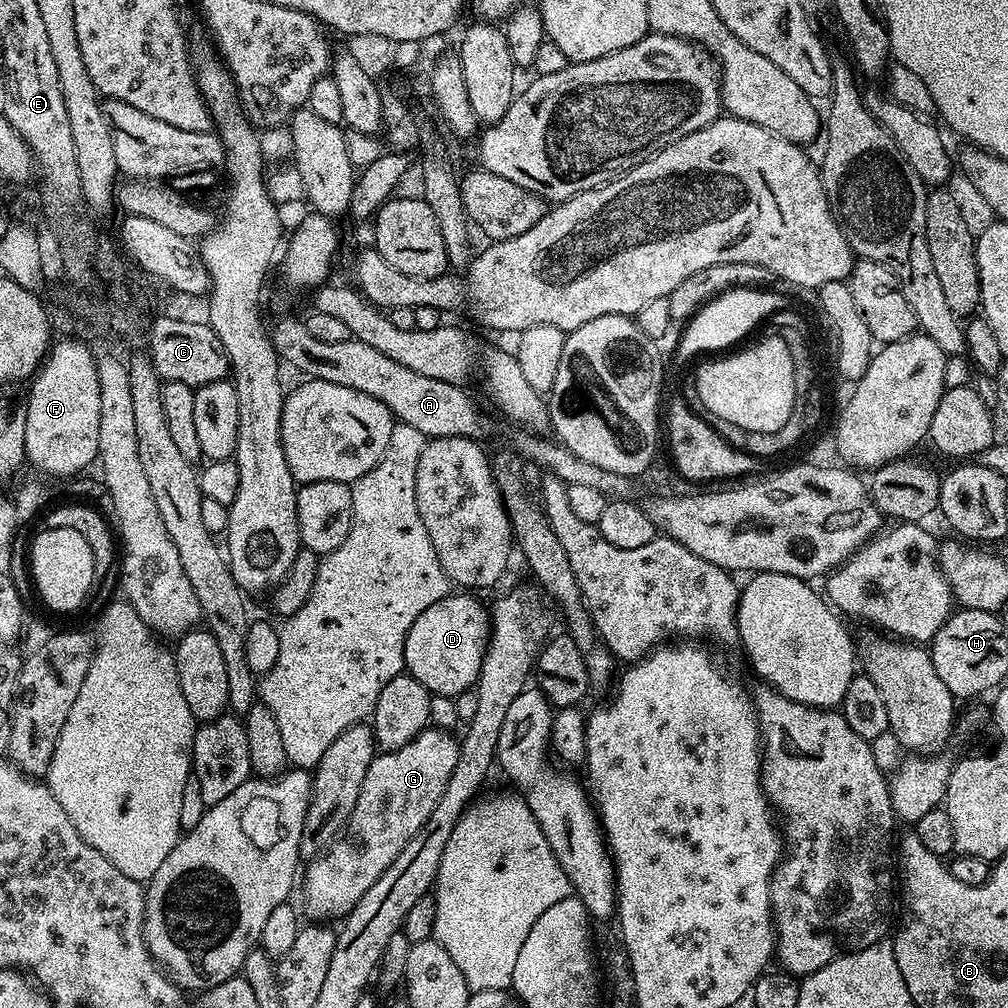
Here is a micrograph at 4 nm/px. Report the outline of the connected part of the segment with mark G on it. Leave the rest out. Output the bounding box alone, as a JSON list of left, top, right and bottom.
[302,726,460,922]

